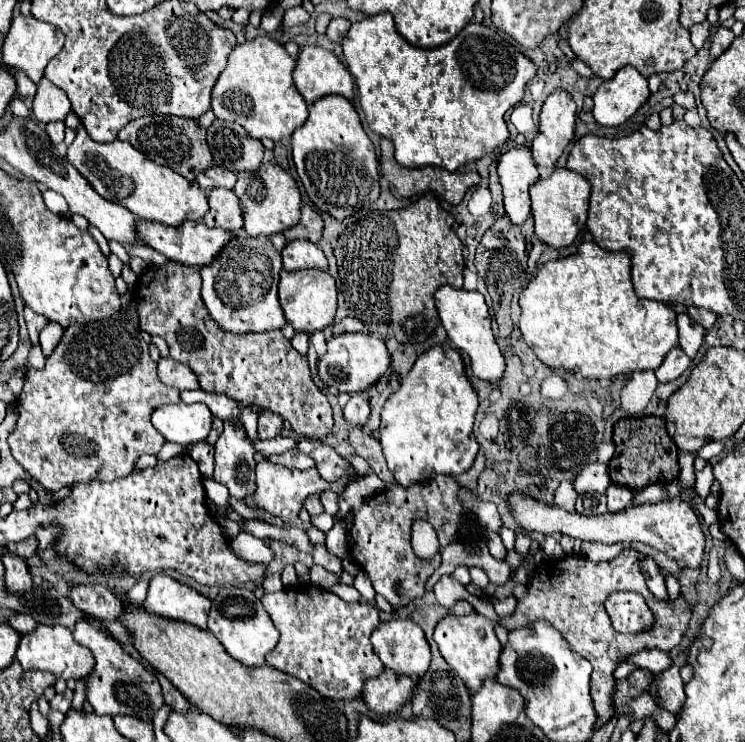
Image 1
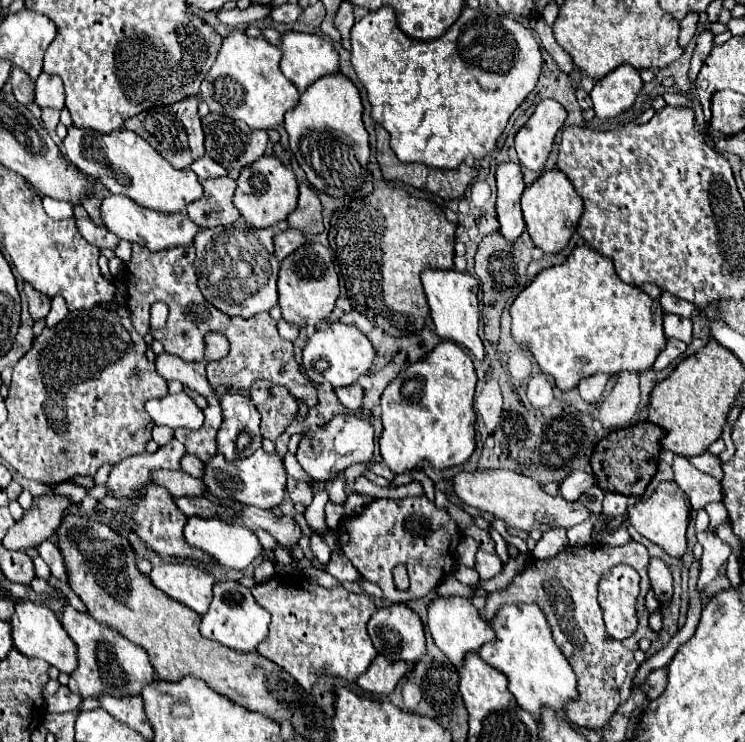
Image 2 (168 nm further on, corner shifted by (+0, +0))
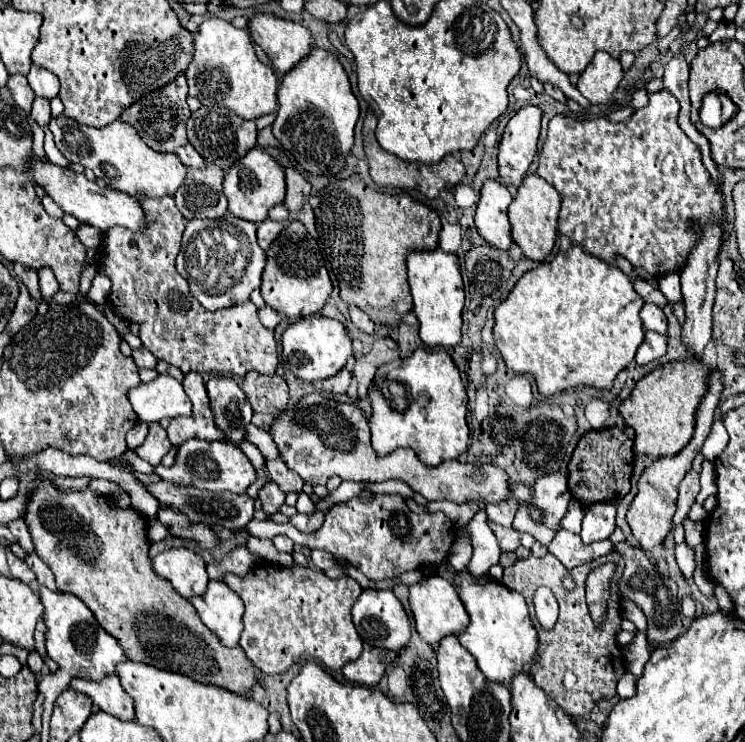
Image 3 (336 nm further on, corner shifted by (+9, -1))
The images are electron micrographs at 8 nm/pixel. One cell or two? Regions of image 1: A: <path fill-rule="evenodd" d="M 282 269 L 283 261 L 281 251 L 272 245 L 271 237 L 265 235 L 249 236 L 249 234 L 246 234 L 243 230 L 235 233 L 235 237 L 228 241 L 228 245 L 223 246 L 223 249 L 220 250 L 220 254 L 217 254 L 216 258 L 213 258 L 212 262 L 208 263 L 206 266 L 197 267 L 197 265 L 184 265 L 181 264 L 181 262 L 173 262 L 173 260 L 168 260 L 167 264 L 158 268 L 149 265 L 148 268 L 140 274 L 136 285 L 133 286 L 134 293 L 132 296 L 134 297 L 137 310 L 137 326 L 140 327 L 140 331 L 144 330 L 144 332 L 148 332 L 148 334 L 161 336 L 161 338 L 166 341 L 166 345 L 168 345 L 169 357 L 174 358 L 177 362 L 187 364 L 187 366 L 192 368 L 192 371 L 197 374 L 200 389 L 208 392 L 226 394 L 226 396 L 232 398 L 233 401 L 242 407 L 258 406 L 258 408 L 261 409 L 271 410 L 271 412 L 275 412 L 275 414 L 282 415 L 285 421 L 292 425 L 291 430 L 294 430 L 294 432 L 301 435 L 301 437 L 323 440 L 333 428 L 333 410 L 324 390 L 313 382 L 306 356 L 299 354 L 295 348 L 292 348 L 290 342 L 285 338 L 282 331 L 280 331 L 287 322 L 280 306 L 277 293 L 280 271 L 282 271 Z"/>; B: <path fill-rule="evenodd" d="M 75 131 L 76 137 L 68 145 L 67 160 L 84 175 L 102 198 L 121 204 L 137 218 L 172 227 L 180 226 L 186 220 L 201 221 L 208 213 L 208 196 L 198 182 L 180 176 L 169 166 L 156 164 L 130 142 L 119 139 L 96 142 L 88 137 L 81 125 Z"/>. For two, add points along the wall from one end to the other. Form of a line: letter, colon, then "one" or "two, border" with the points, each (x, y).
A: two, border (201, 267), (201, 299), (207, 312), (221, 327), (238, 333), (279, 330)
B: one

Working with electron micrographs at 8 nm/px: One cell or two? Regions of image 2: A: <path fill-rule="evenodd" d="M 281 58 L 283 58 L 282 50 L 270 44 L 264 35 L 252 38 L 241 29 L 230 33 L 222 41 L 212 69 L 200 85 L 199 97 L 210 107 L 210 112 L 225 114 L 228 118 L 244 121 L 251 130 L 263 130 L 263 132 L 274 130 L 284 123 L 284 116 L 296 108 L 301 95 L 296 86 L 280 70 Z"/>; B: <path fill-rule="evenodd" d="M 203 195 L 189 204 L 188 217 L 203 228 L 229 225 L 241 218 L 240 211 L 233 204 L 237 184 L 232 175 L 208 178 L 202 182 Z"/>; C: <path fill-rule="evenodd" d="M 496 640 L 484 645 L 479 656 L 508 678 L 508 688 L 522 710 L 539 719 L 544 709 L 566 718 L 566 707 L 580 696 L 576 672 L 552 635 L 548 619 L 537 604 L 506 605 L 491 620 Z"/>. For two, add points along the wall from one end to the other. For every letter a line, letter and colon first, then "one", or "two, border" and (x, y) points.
A: one
B: one
C: one

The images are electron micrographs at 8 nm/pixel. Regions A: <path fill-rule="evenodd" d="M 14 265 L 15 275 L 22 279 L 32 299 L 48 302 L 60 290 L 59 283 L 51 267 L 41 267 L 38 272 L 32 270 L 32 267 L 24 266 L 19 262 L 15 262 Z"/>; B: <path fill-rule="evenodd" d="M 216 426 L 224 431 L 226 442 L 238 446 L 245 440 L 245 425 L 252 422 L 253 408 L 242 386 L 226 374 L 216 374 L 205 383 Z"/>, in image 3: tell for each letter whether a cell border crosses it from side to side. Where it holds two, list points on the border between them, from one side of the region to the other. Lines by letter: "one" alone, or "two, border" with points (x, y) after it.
A: two, border (38, 272), (37, 282), (42, 299)
B: one

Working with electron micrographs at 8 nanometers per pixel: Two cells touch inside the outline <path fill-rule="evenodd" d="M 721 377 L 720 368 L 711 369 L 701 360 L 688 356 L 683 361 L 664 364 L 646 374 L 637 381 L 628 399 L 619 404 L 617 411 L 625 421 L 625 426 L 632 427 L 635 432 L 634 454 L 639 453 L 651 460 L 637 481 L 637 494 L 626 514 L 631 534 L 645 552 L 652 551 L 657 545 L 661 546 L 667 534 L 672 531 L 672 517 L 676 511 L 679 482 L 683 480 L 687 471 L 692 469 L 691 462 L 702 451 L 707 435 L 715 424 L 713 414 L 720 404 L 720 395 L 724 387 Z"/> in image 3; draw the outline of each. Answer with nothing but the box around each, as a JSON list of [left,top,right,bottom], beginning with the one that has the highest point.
[[617,356,709,460],[626,368,724,552]]

